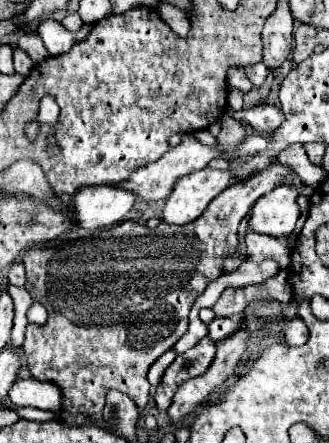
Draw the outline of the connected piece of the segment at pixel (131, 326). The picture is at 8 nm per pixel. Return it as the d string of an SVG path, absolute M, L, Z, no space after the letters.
M279 161L267 165L259 177L229 185L211 201L199 219L187 225L175 227L159 223L151 229L135 221L123 221L117 227L85 239L65 241L49 249L29 249L23 255L23 265L27 269L25 289L31 293L33 301L39 301L49 313L43 325L27 325L21 349L31 375L39 381L53 381L63 393L63 409L73 415L101 413L109 389L119 389L129 395L137 407L145 407L151 389L147 381L149 367L179 341L187 331L187 317L195 299L211 281L223 275L223 261L235 255L239 245L237 227L251 205L267 191L275 189L289 173L293 173L291 167Z

